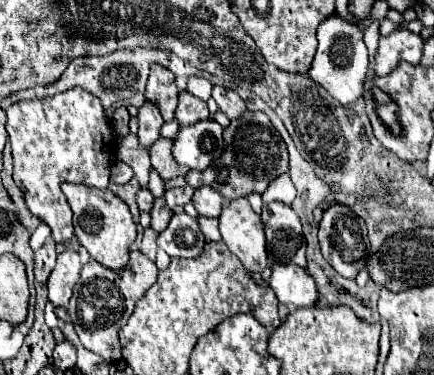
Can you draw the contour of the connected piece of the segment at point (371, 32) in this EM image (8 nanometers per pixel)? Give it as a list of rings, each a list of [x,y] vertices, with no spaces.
[[[370,21],[368,27],[364,29],[364,43],[366,43],[368,51],[370,51],[370,59],[374,59],[374,51],[376,51],[376,47],[378,47],[378,37],[380,37],[378,25],[380,25],[378,21]]]

